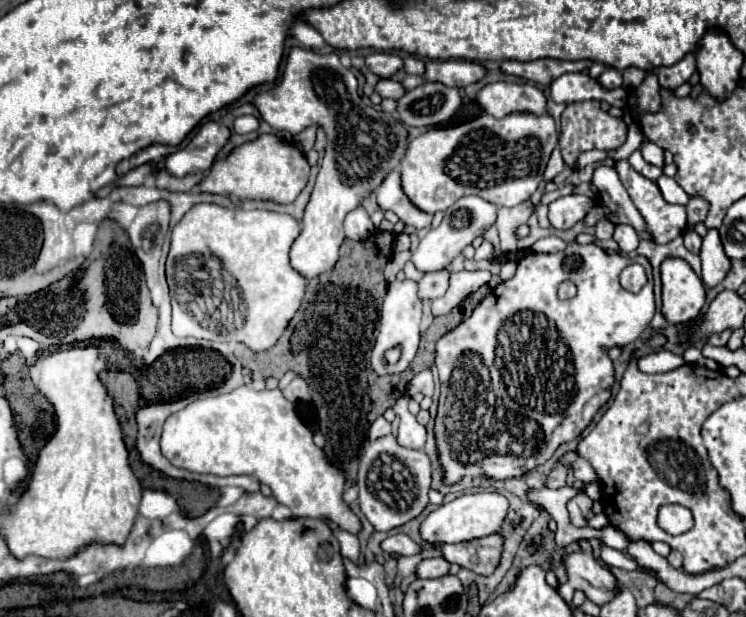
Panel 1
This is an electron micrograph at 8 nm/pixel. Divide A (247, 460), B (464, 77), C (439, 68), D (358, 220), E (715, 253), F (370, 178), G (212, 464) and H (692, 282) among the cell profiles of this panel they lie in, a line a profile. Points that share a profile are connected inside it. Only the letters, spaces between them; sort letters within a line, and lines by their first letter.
A G
B C
D
E
F
H

